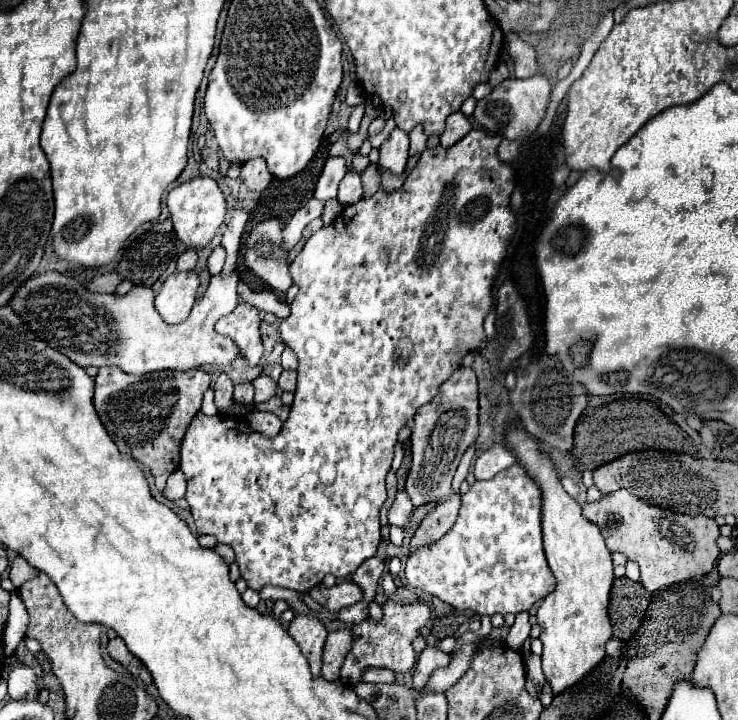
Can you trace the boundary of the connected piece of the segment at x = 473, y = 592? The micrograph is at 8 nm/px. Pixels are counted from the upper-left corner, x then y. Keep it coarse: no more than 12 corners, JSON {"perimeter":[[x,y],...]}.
{"perimeter":[[514,463],[462,495],[406,581],[460,611],[556,585],[540,491]]}

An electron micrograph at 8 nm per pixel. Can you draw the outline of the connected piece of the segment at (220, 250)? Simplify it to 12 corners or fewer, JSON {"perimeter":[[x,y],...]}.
{"perimeter":[[222,245],[212,251],[208,269],[220,273],[226,263],[226,249]]}

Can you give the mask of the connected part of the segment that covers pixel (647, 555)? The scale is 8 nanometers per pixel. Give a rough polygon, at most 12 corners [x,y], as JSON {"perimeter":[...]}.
{"perimeter":[[626,489],[582,507],[658,591],[720,557],[714,519]]}

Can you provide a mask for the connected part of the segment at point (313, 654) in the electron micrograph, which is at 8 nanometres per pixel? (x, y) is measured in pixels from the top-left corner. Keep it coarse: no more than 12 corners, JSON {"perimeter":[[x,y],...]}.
{"perimeter":[[296,615],[288,635],[320,677],[322,647],[328,635],[322,621]]}

